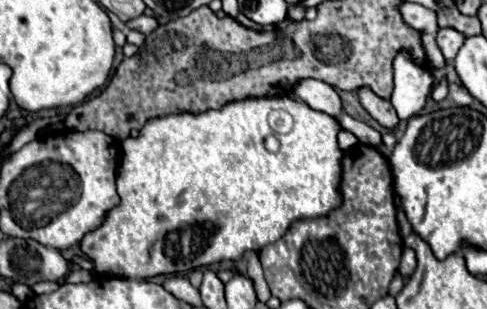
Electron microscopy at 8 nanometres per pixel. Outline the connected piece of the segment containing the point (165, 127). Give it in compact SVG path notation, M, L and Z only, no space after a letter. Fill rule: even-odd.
M288 94L284 96L262 96L262 98L244 98L224 104L220 110L206 110L206 112L178 112L168 116L150 118L140 134L136 138L126 138L122 142L122 164L117 171L116 190L120 194L120 204L108 212L104 224L88 232L82 240L82 250L88 258L92 258L94 268L98 274L108 276L122 276L122 278L152 278L158 274L188 274L190 270L196 270L200 266L216 264L222 260L240 260L244 252L260 252L266 244L272 244L280 240L294 220L302 218L320 218L326 216L330 210L342 206L342 194L340 194L340 180L342 180L342 156L344 152L338 146L338 132L342 130L340 122L334 116L328 116L324 112L312 110L302 100L292 100ZM287 112L293 118L293 128L290 134L278 134L268 126L268 118L271 114Z

